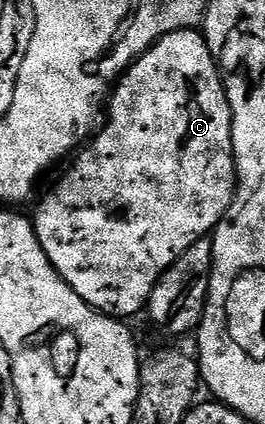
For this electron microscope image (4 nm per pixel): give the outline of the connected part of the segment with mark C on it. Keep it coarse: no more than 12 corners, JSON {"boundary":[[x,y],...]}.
{"boundary":[[203,33],[160,38],[37,204],[40,247],[128,320],[228,213]]}

